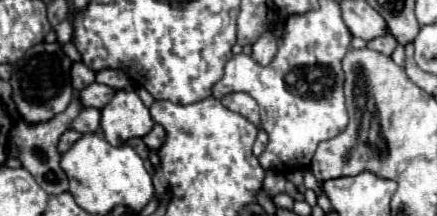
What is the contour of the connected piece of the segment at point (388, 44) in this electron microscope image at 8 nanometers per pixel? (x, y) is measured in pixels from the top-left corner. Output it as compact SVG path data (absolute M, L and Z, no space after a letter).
M386 32L386 36L378 36L378 38L374 38L374 40L368 40L368 48L378 50L378 52L390 56L390 54L394 52L394 48L396 48L396 40L392 38L390 32Z

